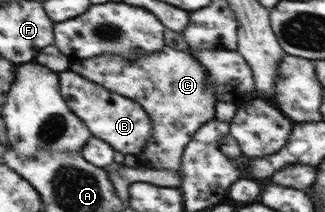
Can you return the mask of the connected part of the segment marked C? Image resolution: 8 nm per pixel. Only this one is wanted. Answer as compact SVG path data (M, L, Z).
M165 46L159 51L137 58L104 54L96 59L72 59L68 69L116 95L128 96L145 108L151 122L152 138L141 155L136 154L140 166L168 169L182 176L182 153L196 131L214 119L216 93L212 91L206 67L187 52Z

